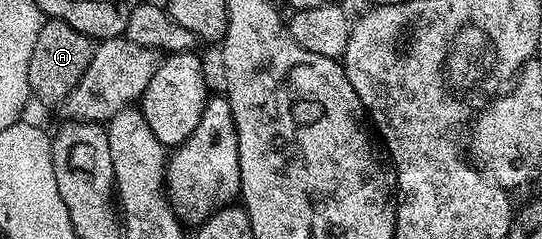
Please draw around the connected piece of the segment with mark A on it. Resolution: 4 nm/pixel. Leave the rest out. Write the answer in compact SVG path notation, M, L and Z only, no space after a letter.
M48 18L38 32L38 40L34 40L30 52L30 64L26 71L26 86L31 97L40 102L63 103L70 91L82 80L82 72L90 64L94 56L96 46L93 39L88 38L82 32L70 28L57 18Z

